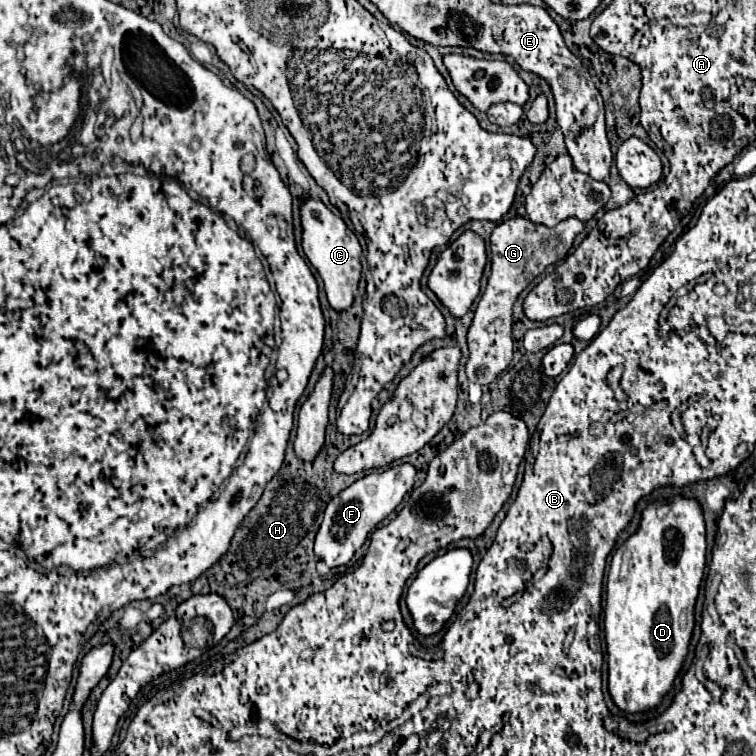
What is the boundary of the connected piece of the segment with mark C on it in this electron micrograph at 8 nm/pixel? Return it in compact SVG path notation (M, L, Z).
M307 199L301 207L301 225L303 225L303 251L311 265L317 269L323 279L329 305L335 311L347 311L353 305L353 297L361 279L361 245L355 233L333 215L319 199Z

